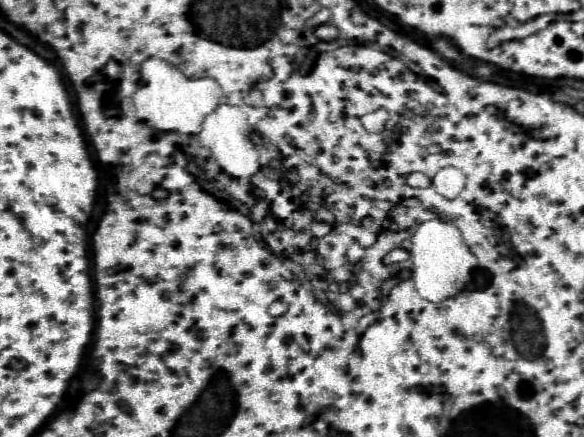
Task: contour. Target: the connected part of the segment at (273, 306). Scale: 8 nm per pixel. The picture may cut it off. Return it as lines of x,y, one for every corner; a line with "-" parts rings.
275,299
275,301
269,303
267,313
269,313
273,319
277,319
277,317
283,317
283,315
287,313
287,309
289,309
289,305
287,305
285,299

